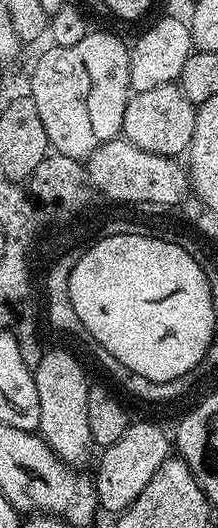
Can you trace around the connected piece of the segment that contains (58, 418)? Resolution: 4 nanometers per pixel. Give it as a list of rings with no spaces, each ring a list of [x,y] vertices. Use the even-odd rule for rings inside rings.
[[[55,348],[44,351],[41,362],[34,368],[35,381],[37,382],[37,398],[41,398],[41,422],[37,432],[43,437],[43,441],[59,455],[60,460],[70,464],[72,468],[82,469],[82,464],[92,463],[93,452],[91,448],[96,447],[93,434],[89,430],[89,381],[87,372],[79,365],[79,360],[71,352],[62,352]]]

